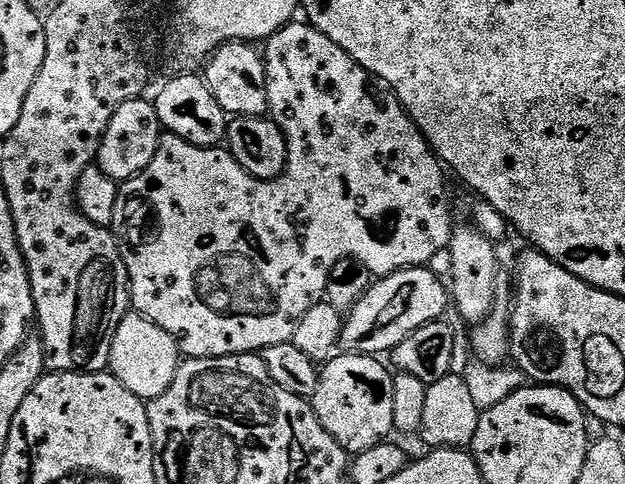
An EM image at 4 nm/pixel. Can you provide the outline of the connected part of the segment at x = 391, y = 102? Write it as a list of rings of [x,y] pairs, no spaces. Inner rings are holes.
[[[294,20],[290,22],[288,26],[283,27],[278,34],[272,34],[264,43],[263,57],[265,59],[265,75],[267,76],[269,114],[276,125],[284,132],[285,143],[288,148],[287,164],[285,165],[284,172],[281,173],[278,178],[272,178],[270,182],[259,180],[255,176],[251,176],[247,173],[247,171],[234,160],[228,149],[196,146],[187,140],[183,140],[179,136],[166,133],[164,137],[162,137],[159,148],[155,152],[155,160],[151,160],[151,164],[147,164],[147,168],[141,174],[136,174],[135,177],[130,178],[128,182],[120,183],[117,192],[117,199],[115,200],[115,220],[113,221],[111,229],[117,239],[117,247],[121,249],[121,259],[125,261],[125,267],[129,273],[129,296],[132,309],[147,320],[154,322],[159,328],[163,328],[163,332],[170,334],[175,340],[178,351],[180,351],[185,358],[226,358],[232,354],[260,352],[266,350],[271,344],[283,344],[284,342],[288,342],[293,337],[293,333],[297,327],[297,321],[303,316],[307,316],[307,312],[311,312],[311,308],[316,302],[324,299],[325,289],[327,288],[329,277],[335,268],[335,264],[352,260],[362,262],[374,276],[394,274],[397,270],[404,270],[410,266],[425,266],[431,260],[431,256],[435,256],[441,250],[446,249],[449,245],[449,241],[453,239],[455,223],[453,223],[453,210],[449,207],[449,190],[445,187],[446,171],[443,169],[443,163],[429,147],[429,141],[419,132],[417,125],[409,119],[409,115],[405,113],[405,110],[401,107],[401,102],[393,95],[392,90],[388,88],[377,88],[381,90],[373,90],[375,82],[367,71],[364,70],[358,62],[351,60],[351,56],[347,56],[347,52],[343,52],[343,48],[339,48],[339,44],[335,44],[335,40],[331,40],[326,34],[319,32],[305,20]]]

